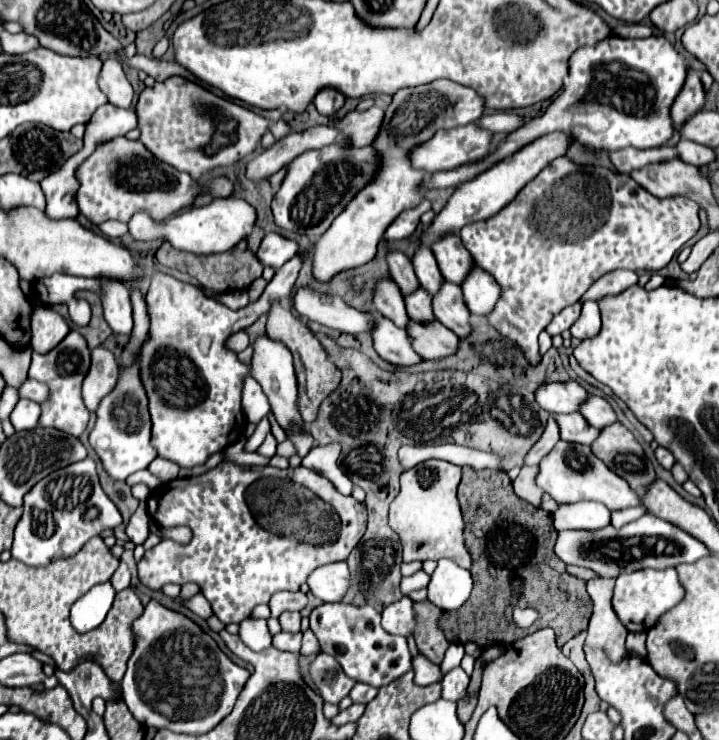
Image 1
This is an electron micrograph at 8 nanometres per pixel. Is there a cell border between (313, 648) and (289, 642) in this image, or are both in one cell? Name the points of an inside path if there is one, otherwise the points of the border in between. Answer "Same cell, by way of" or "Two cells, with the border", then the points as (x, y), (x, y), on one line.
Two cells, with the border (299, 654), (302, 647), (303, 633)

